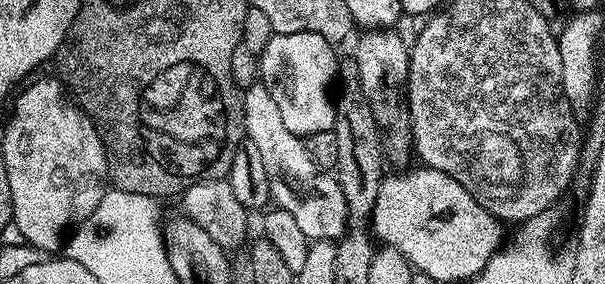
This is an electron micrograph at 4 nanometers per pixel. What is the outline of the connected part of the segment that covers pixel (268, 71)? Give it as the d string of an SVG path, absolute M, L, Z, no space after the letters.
M287 33L286 35L273 34L267 45L261 51L260 82L271 93L275 105L279 105L279 117L283 117L283 125L291 129L291 133L307 136L320 131L332 131L335 121L335 103L329 99L329 86L334 86L339 75L339 55L336 55L334 44L327 42L319 33Z

